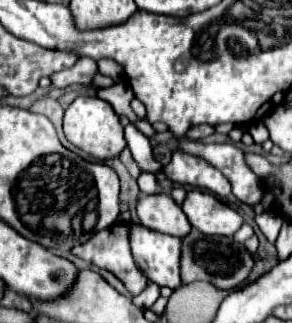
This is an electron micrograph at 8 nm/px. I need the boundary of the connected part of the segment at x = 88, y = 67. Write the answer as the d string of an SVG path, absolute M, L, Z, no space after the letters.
M81 57L73 67L51 75L51 83L53 87L67 87L73 83L89 85L95 73L97 73L97 63L91 57Z

